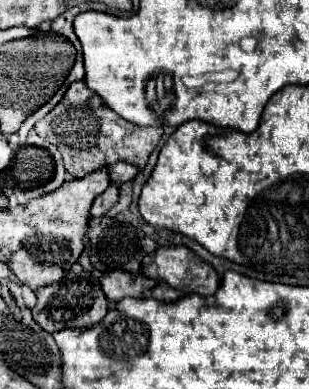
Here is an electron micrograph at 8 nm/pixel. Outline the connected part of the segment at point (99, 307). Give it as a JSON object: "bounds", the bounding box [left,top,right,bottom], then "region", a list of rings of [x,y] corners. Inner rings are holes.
{"bounds":[33,263,107,333],"region":[[[75,263],[59,283],[37,289],[37,305],[33,307],[33,319],[47,333],[57,333],[67,327],[95,325],[107,315],[107,309],[107,297],[101,293],[99,281],[95,281],[79,263]]]}

